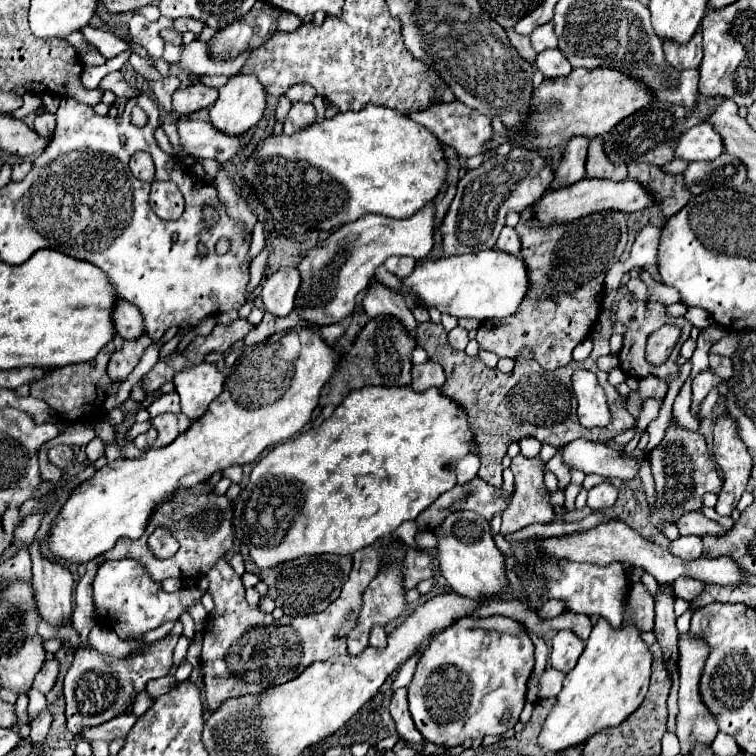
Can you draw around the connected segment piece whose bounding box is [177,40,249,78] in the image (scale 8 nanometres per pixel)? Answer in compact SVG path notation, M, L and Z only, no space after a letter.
M193 40L191 44L183 46L183 52L181 52L181 58L177 62L177 66L189 74L195 74L195 76L235 76L239 74L241 66L245 64L249 52L243 52L243 56L237 56L235 60L229 60L229 62L217 62L217 60L211 60L207 58L207 46L205 42L201 40Z

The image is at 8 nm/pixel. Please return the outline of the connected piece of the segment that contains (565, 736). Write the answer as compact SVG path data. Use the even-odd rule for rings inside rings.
M599 618L591 630L585 650L577 666L567 674L563 690L557 694L557 706L547 716L539 734L543 750L563 750L585 742L591 734L621 724L643 702L651 674L651 650L641 638L641 630L633 624L613 628Z

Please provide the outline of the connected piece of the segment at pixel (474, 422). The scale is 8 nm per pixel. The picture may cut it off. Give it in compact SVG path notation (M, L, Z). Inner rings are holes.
M605 308L599 316L601 324L601 336L597 340L593 340L593 352L587 360L583 362L571 362L563 368L557 368L553 372L543 370L537 360L531 356L529 350L523 350L517 358L515 358L515 368L509 374L503 374L499 368L487 368L481 358L477 356L467 356L461 350L455 350L449 346L447 342L447 332L441 324L435 322L423 322L417 326L417 334L415 340L419 346L423 346L429 354L431 360L439 362L445 370L445 384L441 388L441 392L445 396L449 396L451 400L455 400L457 404L461 404L467 414L469 414L469 424L475 432L477 438L477 448L479 448L479 458L481 458L481 468L479 468L479 476L493 488L501 488L501 460L507 452L507 446L511 442L519 442L523 438L537 438L541 444L551 444L555 448L559 448L561 444L567 444L571 440L577 438L585 438L591 442L607 442L611 438L615 438L617 434L629 430L635 426L633 416L627 412L625 408L625 398L617 394L617 390L607 382L607 372L601 372L597 368L597 380L603 386L605 394L607 394L607 404L611 410L611 422L605 428L583 428L575 410L575 394L571 388L571 374L577 368L593 368L595 372L595 360L599 356L609 354L609 338L611 338L611 328L613 321L610 318L611 311Z

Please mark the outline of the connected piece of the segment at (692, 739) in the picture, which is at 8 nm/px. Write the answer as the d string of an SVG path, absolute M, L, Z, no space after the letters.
M689 632L679 634L679 714L677 714L677 738L681 742L681 754L689 754L695 742L711 744L719 732L715 716L707 710L705 702L699 696L699 680L705 668L705 660L711 648L701 636L691 636Z

